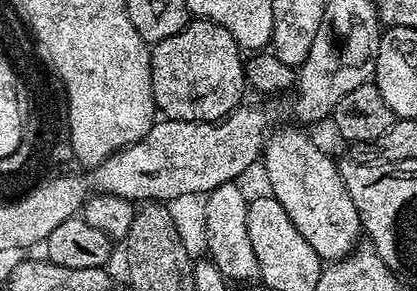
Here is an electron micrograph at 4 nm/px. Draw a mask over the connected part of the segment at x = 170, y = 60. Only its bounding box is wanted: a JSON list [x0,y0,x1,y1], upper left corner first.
[150,19,248,124]

